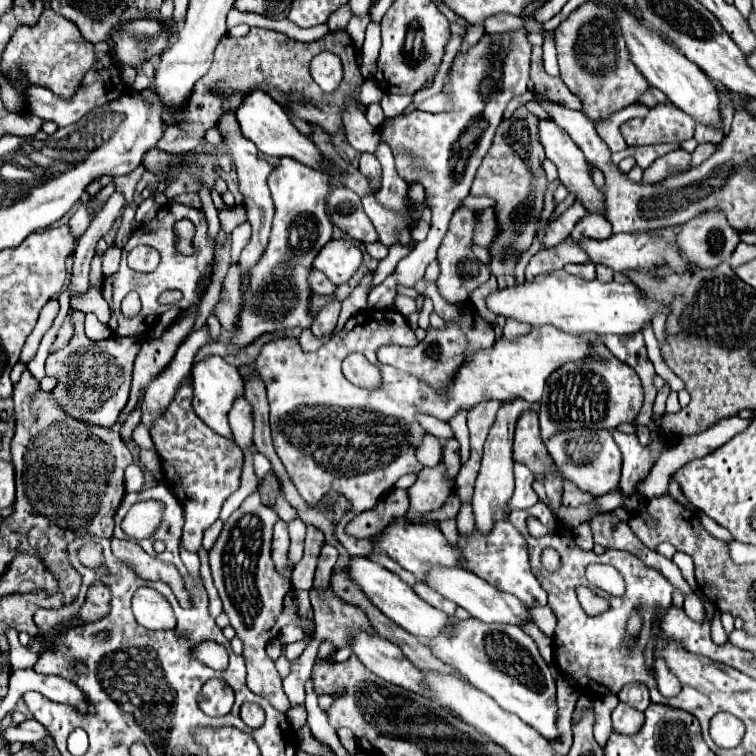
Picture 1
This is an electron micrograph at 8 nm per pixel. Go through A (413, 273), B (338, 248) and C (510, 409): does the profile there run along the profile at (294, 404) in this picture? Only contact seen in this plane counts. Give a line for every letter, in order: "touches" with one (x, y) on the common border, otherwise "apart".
A: touches (378, 309)
B: apart
C: touches (522, 400)

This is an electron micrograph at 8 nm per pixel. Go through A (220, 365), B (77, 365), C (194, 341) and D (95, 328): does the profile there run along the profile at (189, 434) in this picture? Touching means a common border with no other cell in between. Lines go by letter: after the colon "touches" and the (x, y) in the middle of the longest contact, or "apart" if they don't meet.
A: touches (199, 416)
B: apart
C: touches (168, 405)
D: apart

